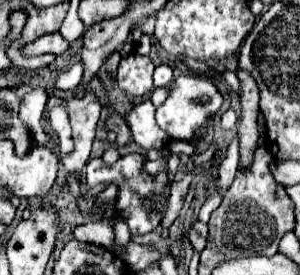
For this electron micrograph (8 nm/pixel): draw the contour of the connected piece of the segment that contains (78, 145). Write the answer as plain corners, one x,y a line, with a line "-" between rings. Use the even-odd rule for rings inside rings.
90,89
85,98
70,98
70,100
62,100
57,95
52,95
47,100
41,124
43,127
49,125
49,110
53,106
65,106
69,112
69,120
71,120
71,128
73,128
73,142
75,142
75,150
69,154
61,154
61,162
63,166
73,172
83,172
89,154
91,154
91,144
95,138
95,128
101,116
101,102
95,96
95,90

